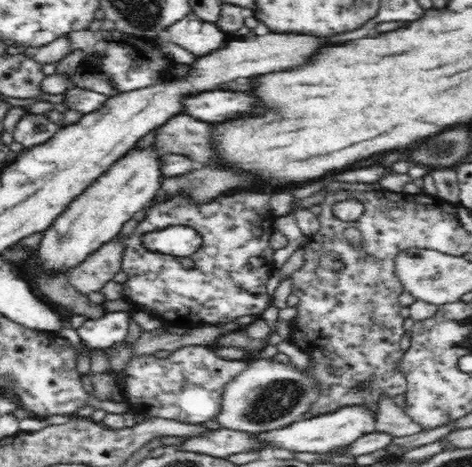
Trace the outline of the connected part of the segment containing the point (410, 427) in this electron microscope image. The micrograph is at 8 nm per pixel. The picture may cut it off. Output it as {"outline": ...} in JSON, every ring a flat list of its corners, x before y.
{"outline":[[388,396,380,400,377,413,374,431,378,433,386,432,392,437,400,437,424,430,421,425,412,420,405,409,396,406,394,400]]}

